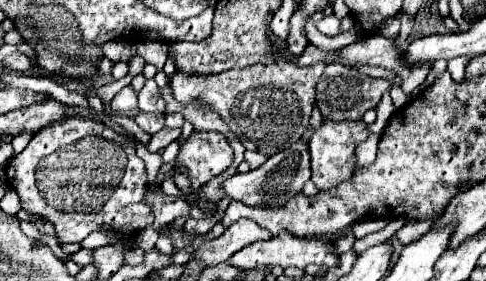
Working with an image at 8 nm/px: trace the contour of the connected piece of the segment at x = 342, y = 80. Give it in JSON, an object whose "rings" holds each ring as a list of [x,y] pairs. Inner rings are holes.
{"rings":[[[337,62],[327,64],[325,72],[321,74],[317,86],[315,86],[315,94],[317,94],[317,106],[323,114],[323,118],[327,120],[361,120],[363,114],[371,108],[375,108],[381,100],[381,96],[391,88],[391,82],[385,78],[371,78],[361,74],[355,68],[345,68]]]}

